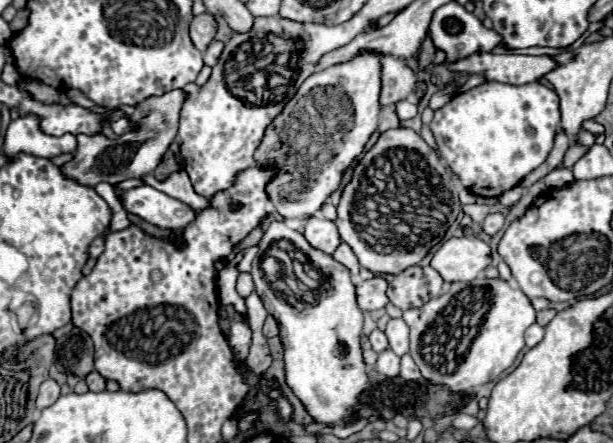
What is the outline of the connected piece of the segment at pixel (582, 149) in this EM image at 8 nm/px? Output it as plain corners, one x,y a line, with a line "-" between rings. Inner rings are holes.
571,144
571,146
569,146
569,150
565,152
565,158
563,158
561,168
573,168
573,164
575,164
579,158
583,158
587,152
589,152
589,146

